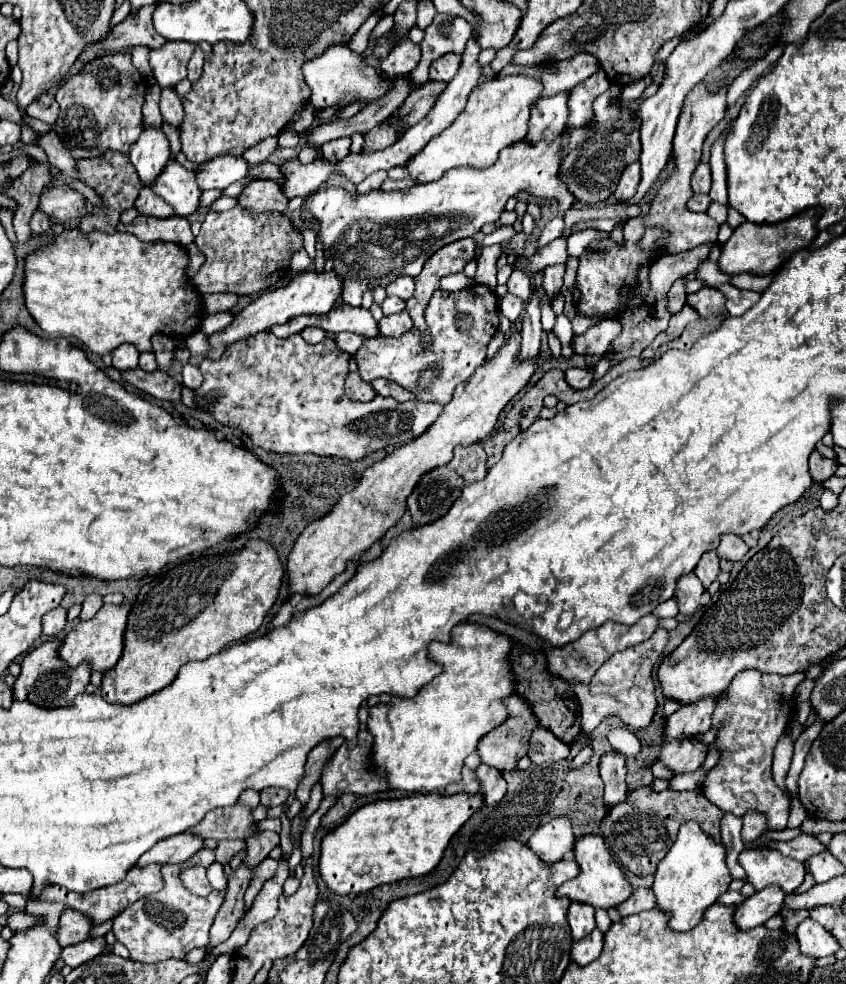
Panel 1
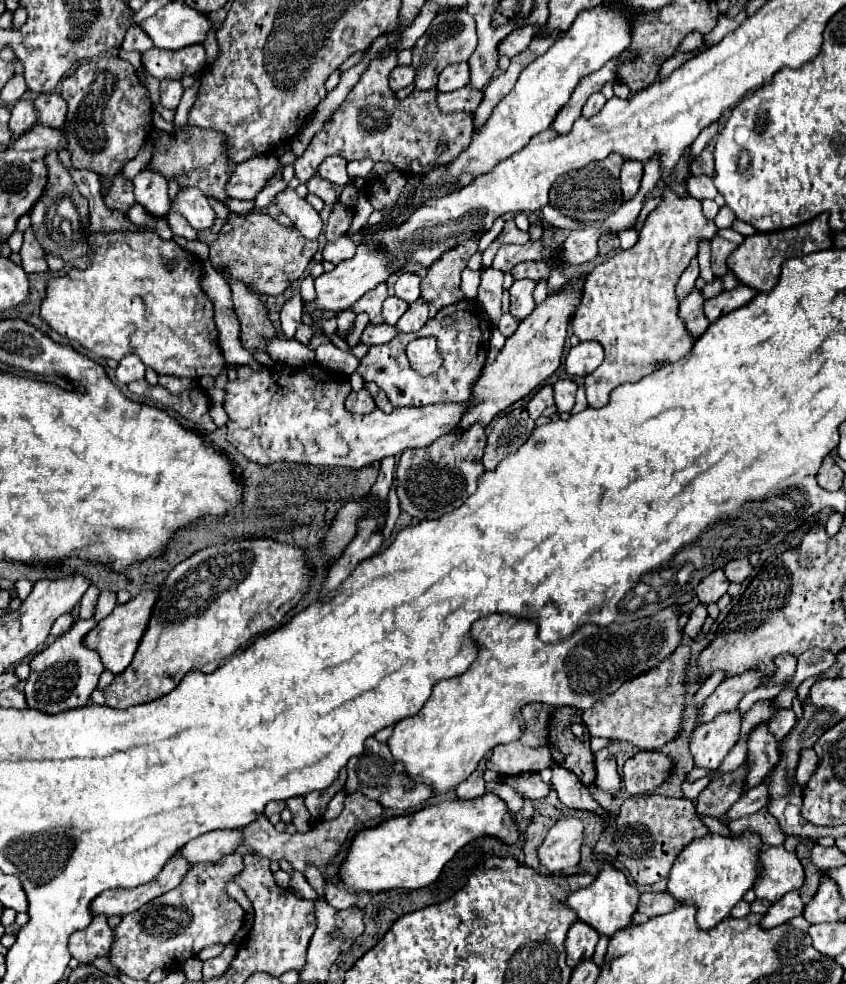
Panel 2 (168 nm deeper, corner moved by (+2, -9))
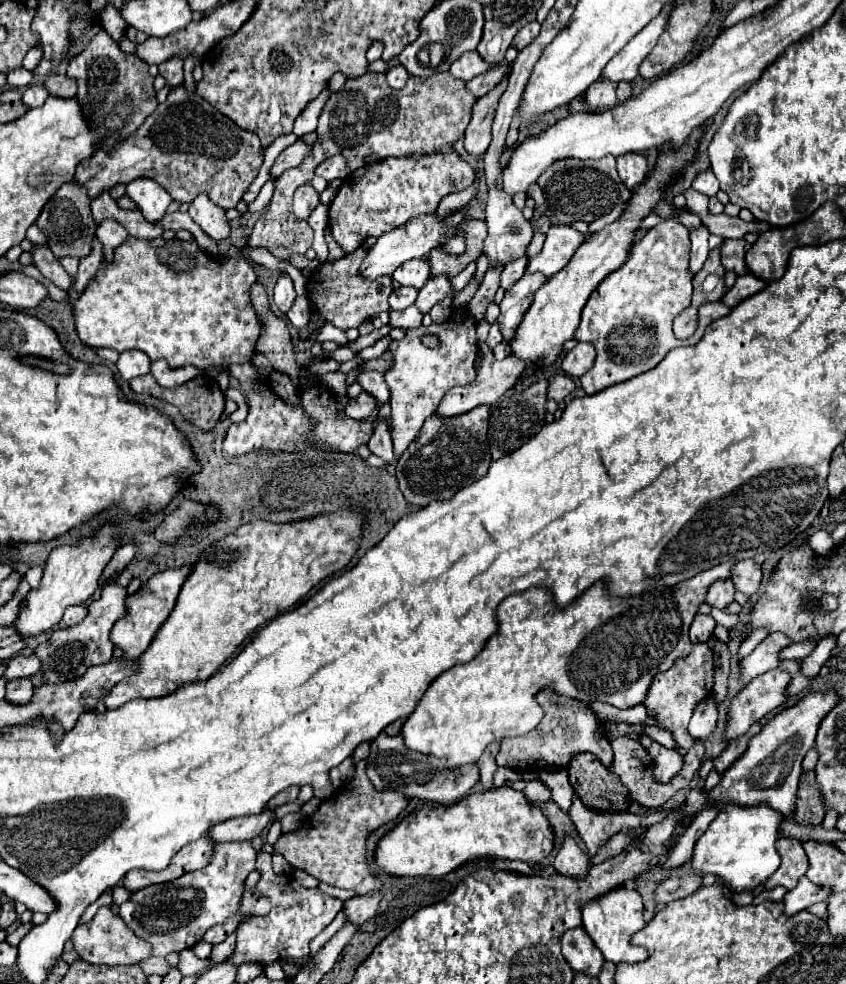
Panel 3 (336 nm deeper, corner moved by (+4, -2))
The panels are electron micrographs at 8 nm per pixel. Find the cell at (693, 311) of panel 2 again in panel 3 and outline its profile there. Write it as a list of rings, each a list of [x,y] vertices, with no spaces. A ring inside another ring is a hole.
[[[715,248],[709,252],[707,262],[695,274],[692,281],[693,298],[691,298],[691,304],[695,308],[699,308],[701,304],[707,304],[707,302],[715,302],[721,298],[721,294],[725,294],[727,288],[723,284],[723,274],[725,274],[725,268],[721,266],[719,248]]]

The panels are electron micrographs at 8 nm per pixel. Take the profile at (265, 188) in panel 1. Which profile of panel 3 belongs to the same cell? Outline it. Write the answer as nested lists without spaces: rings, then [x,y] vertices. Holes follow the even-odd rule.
[[[299,186],[295,190],[295,196],[293,196],[293,214],[299,218],[299,220],[307,220],[309,214],[313,212],[313,208],[319,204],[319,194],[309,186]]]

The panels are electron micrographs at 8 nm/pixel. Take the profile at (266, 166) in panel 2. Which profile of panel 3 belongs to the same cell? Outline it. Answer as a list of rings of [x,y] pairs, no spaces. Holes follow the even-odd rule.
[[[297,140],[293,146],[285,148],[285,150],[277,156],[275,164],[273,164],[271,170],[269,170],[269,176],[271,176],[271,178],[277,178],[277,176],[283,174],[285,170],[289,170],[289,168],[301,164],[301,160],[305,158],[305,154],[309,154],[309,150],[311,150],[311,146],[307,146],[307,144],[303,144],[301,140]]]

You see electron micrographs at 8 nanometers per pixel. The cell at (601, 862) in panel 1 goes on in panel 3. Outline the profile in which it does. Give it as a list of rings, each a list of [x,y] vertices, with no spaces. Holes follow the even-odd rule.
[[[625,886],[613,888],[597,898],[593,898],[591,902],[581,906],[583,912],[583,928],[587,930],[587,934],[593,938],[593,942],[597,944],[597,948],[603,952],[605,960],[619,964],[619,962],[643,962],[647,958],[647,950],[639,948],[639,946],[631,946],[629,940],[631,936],[641,930],[645,926],[643,920],[643,902],[637,890],[629,890]]]

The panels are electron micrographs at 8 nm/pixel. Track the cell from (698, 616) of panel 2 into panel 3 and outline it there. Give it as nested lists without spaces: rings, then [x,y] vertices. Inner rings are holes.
[[[697,614],[691,622],[691,628],[689,628],[689,638],[693,644],[697,642],[707,642],[713,634],[713,628],[715,628],[715,620],[709,616],[709,614]]]

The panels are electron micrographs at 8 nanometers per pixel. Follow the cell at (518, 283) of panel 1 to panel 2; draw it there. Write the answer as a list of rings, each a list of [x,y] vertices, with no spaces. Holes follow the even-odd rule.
[[[519,279],[509,289],[509,295],[511,295],[511,309],[509,309],[509,313],[519,323],[521,323],[523,317],[527,317],[535,309],[535,301],[533,301],[535,285],[537,283],[531,281],[531,279]]]

